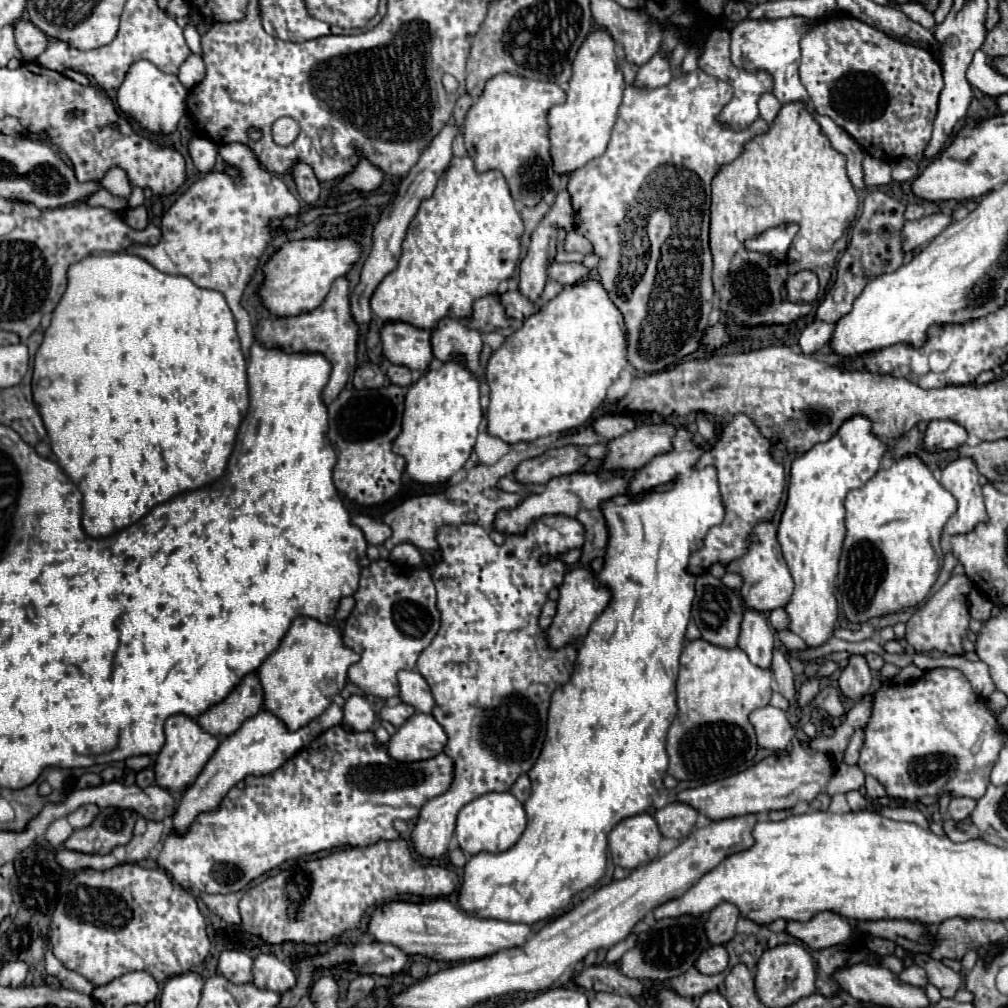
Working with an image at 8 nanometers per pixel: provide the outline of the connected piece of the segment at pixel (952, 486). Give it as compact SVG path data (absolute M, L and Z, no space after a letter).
M957 458L953 462L949 462L943 468L943 476L941 476L941 486L945 490L949 490L955 500L957 500L957 512L947 520L943 532L949 536L957 536L957 534L967 534L973 532L979 524L987 522L987 510L983 504L983 494L981 494L981 484L979 484L979 470L975 468L975 460L971 458Z

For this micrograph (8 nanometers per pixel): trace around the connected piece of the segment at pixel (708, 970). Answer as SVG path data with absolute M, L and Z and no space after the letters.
M711 946L707 948L707 952L703 952L703 956L699 956L699 960L695 962L695 968L699 968L699 972L711 976L711 974L719 974L727 968L729 956L727 950L723 946Z

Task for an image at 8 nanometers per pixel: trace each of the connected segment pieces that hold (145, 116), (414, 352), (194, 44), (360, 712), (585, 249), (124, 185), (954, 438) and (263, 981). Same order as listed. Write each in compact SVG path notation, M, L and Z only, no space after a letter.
M147 60L135 62L129 68L123 84L117 90L117 104L119 104L121 112L127 114L129 118L137 120L137 124L151 134L155 134L155 132L171 134L177 130L181 116L187 112L185 98L187 98L187 90L179 82L179 78L173 74L161 72Z
M385 322L379 338L383 346L383 356L391 364L401 364L409 370L419 372L425 372L429 368L429 362L433 360L429 330L411 328L411 324L403 322Z
M187 24L184 28L184 37L187 46L192 53L201 54L201 36L198 33L196 26L193 24Z
M351 696L345 700L343 706L343 726L355 730L355 732L365 732L371 730L375 722L375 712L365 696Z
M575 230L567 232L565 236L565 242L563 242L563 248L567 252L581 252L581 254L589 254L591 252L591 242L587 238L583 238L581 234L577 234Z
M111 168L99 182L105 190L109 190L111 194L115 196L123 196L123 198L129 198L131 194L131 184L127 180L127 172L123 172L121 168Z
M933 420L923 436L923 450L927 452L943 452L955 450L967 440L965 428L951 420Z
M259 954L253 964L253 984L257 988L267 988L271 992L283 994L295 988L297 974L279 962L273 954Z

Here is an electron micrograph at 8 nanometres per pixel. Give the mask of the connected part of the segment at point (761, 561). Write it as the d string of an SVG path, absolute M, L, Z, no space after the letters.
M769 522L759 524L751 534L751 546L749 552L743 558L737 558L729 562L727 572L737 572L743 576L743 588L741 596L745 600L747 608L753 608L757 612L771 612L775 608L787 606L793 594L793 576L783 560L781 546L775 538L775 526Z

